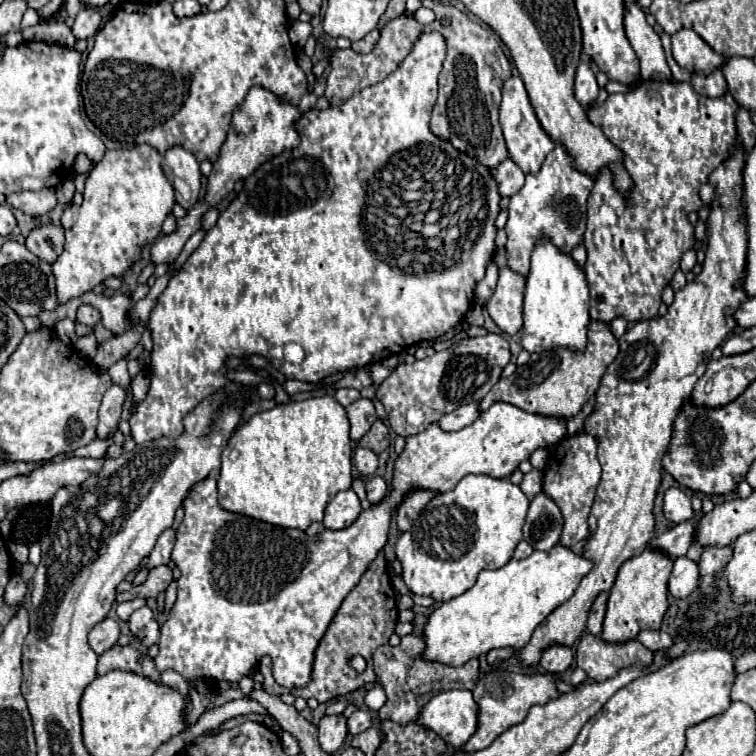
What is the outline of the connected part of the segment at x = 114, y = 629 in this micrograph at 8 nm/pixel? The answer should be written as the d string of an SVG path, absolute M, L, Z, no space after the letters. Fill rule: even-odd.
M108 617L90 631L88 643L96 655L102 655L104 651L108 651L118 641L118 637L120 637L120 625Z

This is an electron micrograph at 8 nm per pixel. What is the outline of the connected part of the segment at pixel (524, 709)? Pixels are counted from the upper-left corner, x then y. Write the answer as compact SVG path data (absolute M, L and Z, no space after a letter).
M490 671L476 683L472 695L478 705L478 727L476 727L476 733L468 739L468 743L460 747L462 753L474 753L474 751L486 749L506 729L522 723L526 719L530 707L546 705L550 699L554 699L558 695L558 691L556 691L554 675L526 677L526 675L518 675L518 673L508 673L508 671Z

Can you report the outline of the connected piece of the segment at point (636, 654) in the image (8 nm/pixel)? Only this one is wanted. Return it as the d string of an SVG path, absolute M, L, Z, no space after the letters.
M584 633L576 649L576 663L594 681L604 681L624 667L652 663L652 651L636 639L608 643L598 635Z

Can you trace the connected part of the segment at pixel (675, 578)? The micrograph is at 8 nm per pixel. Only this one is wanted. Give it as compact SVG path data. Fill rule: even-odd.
M678 557L668 581L668 591L676 599L686 599L698 583L698 567L688 557Z

